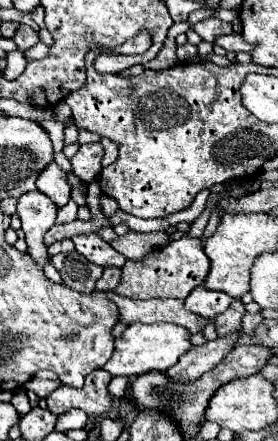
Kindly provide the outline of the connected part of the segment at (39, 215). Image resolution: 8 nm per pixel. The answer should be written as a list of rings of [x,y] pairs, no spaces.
[[[33,190],[33,192],[25,192],[19,198],[17,214],[21,218],[25,240],[29,246],[27,254],[31,254],[31,258],[37,260],[39,266],[45,266],[49,254],[47,248],[43,246],[43,234],[55,224],[57,206],[43,192]]]

